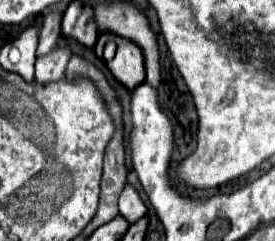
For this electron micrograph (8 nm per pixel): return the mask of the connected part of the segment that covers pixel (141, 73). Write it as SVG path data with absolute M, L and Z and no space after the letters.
M101 32L95 44L97 56L103 56L103 46L109 40L117 42L117 54L111 62L107 62L107 68L119 82L123 82L129 90L133 90L137 84L145 80L145 60L141 56L141 48L137 48L137 44L133 44L131 40L113 36L111 32Z

